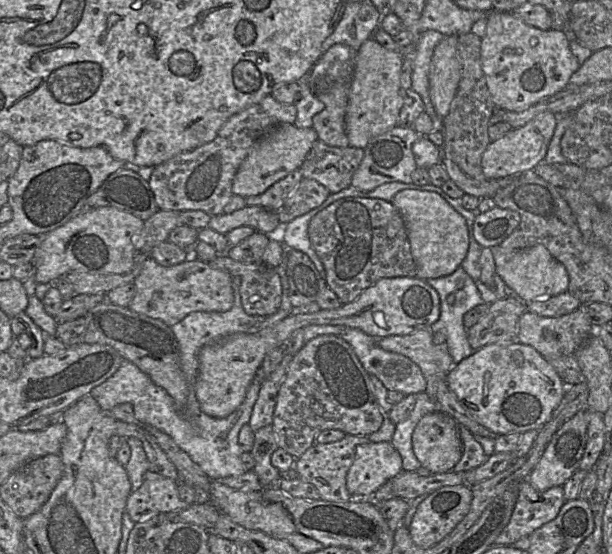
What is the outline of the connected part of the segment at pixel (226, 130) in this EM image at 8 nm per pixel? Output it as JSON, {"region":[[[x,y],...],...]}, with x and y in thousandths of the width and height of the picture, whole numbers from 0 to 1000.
{"region":[[[440,170],[425,184],[377,209],[346,255],[253,300],[242,330],[258,375],[279,381],[330,379],[343,390],[363,386],[381,352],[381,321],[413,258],[453,226],[480,224],[484,209],[480,188],[458,186]]]}

